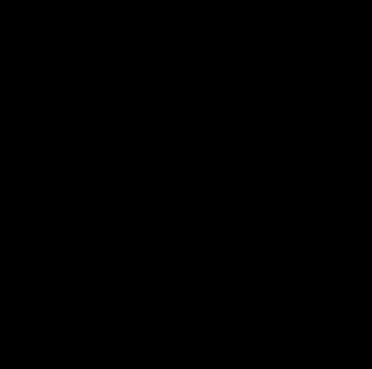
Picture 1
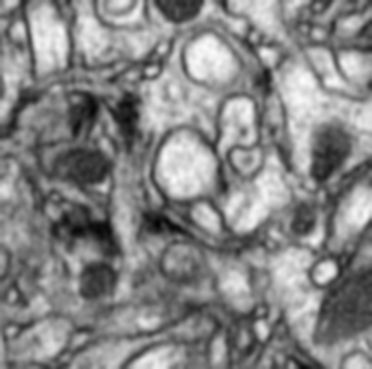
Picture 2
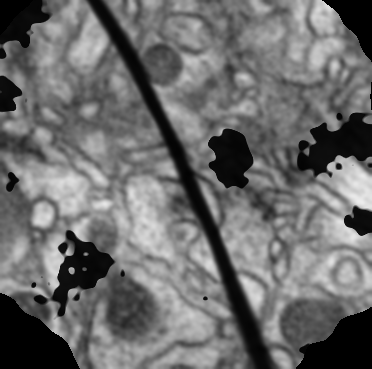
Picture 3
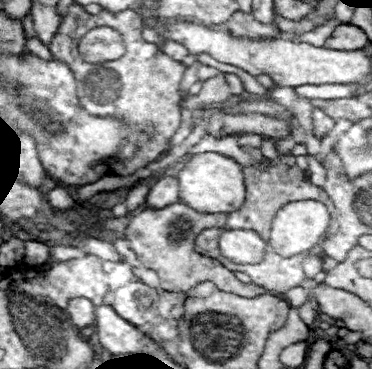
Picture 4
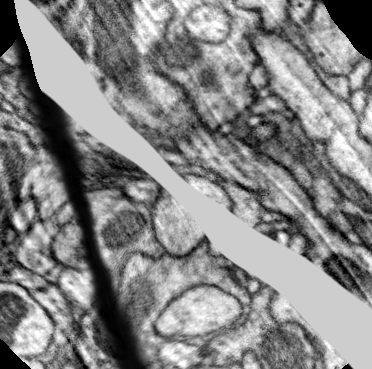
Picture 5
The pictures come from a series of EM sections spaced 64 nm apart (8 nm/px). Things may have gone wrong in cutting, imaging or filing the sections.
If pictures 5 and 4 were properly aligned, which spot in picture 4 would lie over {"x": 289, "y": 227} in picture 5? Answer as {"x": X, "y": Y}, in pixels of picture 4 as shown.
{"x": 298, "y": 150}

